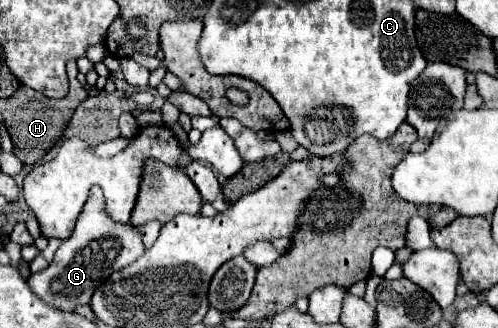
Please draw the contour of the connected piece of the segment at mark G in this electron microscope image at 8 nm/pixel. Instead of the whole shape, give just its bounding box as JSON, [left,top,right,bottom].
[29,190,145,312]

